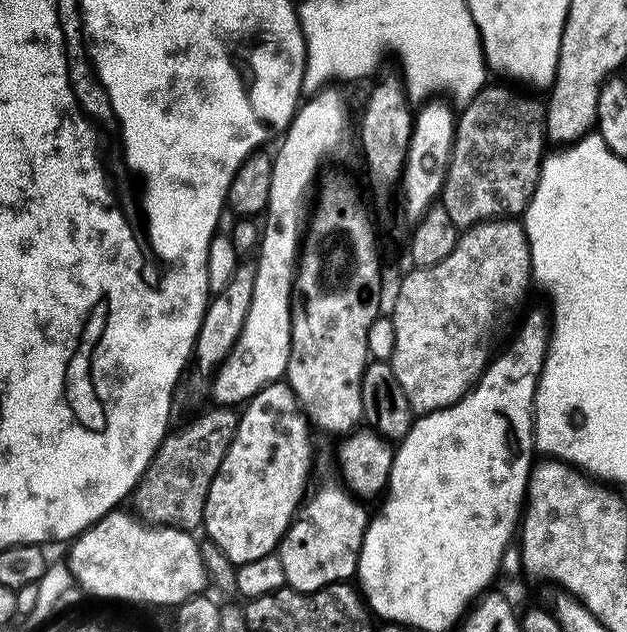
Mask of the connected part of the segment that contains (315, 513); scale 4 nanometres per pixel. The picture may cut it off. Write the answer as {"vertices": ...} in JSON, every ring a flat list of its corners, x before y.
{"vertices":[[337,483,323,484,302,502,296,519,275,552,283,561,286,584,296,591,318,591,356,576,359,553,371,515,365,512,366,504,362,500]]}

